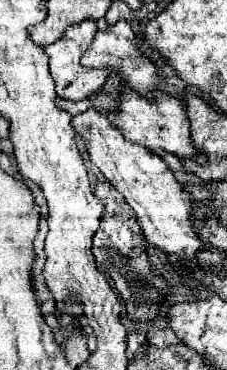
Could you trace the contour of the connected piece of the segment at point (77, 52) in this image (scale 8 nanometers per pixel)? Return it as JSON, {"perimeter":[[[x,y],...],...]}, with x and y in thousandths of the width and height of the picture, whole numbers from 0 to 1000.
{"perimeter":[[[374,54],[339,70],[304,70],[286,97],[269,108],[251,108],[242,119],[198,124],[198,141],[216,146],[216,178],[225,178],[225,205],[242,216],[242,243],[260,265],[295,265],[295,270],[374,270],[392,265],[410,249],[427,249],[454,227],[463,211],[498,195],[480,184],[366,184],[357,178],[357,151],[374,146],[374,135],[392,130],[392,114],[410,108],[410,92],[427,92],[427,54]]]}

